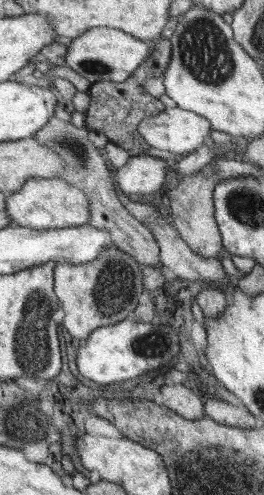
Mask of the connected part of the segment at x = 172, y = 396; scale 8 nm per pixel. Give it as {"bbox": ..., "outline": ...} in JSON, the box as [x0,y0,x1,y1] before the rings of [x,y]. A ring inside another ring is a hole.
{"bbox":[158,384,205,420],"outline":[[[164,384],[159,389],[159,394],[158,400],[161,405],[174,410],[181,417],[187,420],[204,417],[205,399],[200,399],[194,391],[187,389],[184,384]]]}

